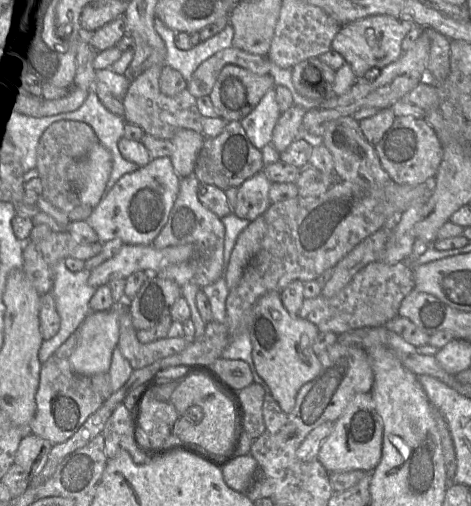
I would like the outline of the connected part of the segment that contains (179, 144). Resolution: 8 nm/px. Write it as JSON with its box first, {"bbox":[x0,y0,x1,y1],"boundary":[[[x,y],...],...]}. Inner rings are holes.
{"bbox":[170,129,204,178],"boundary":[[[180,129],[172,137],[173,152],[170,158],[180,178],[193,174],[204,140],[203,134],[191,129]]]}

